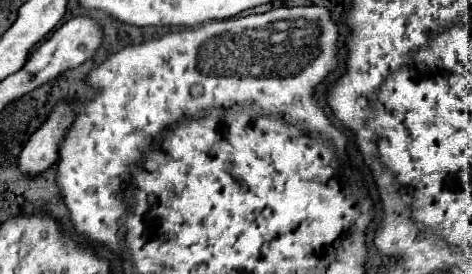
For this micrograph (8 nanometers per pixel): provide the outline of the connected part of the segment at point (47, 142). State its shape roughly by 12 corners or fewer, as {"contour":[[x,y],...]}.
{"contour":[[58,102],[20,152],[24,176],[58,160],[58,142],[74,114]]}

